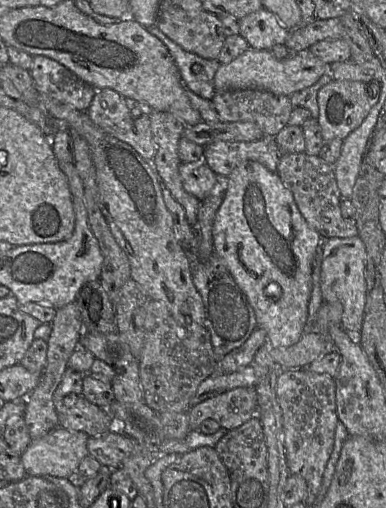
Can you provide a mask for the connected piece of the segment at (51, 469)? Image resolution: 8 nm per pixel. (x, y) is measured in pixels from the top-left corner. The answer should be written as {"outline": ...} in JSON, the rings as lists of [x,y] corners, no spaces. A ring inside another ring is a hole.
{"outline":[[[60,426],[44,436],[31,442],[27,450],[21,453],[21,460],[29,476],[53,476],[68,478],[76,472],[81,460],[88,454],[87,441],[89,436],[84,432],[71,431]]]}

